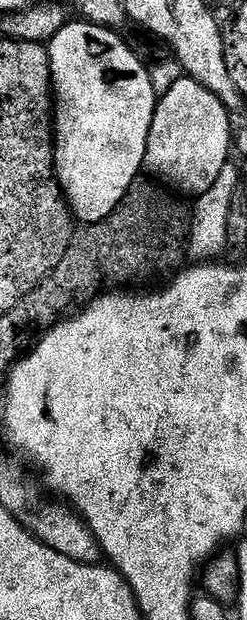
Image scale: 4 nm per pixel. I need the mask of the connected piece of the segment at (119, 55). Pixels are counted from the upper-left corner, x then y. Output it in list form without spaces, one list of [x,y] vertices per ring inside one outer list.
[[[84,20],[66,21],[65,25],[53,38],[47,42],[49,59],[51,60],[51,76],[53,77],[53,96],[55,99],[55,141],[53,143],[53,166],[57,169],[57,182],[65,193],[65,201],[76,221],[81,224],[98,222],[115,212],[117,205],[123,200],[125,193],[131,188],[131,184],[138,181],[145,164],[147,152],[147,136],[151,132],[151,120],[155,116],[155,108],[159,97],[159,90],[153,87],[153,78],[149,75],[147,67],[141,63],[141,58],[120,38],[116,29],[108,26],[96,26],[94,22]]]

